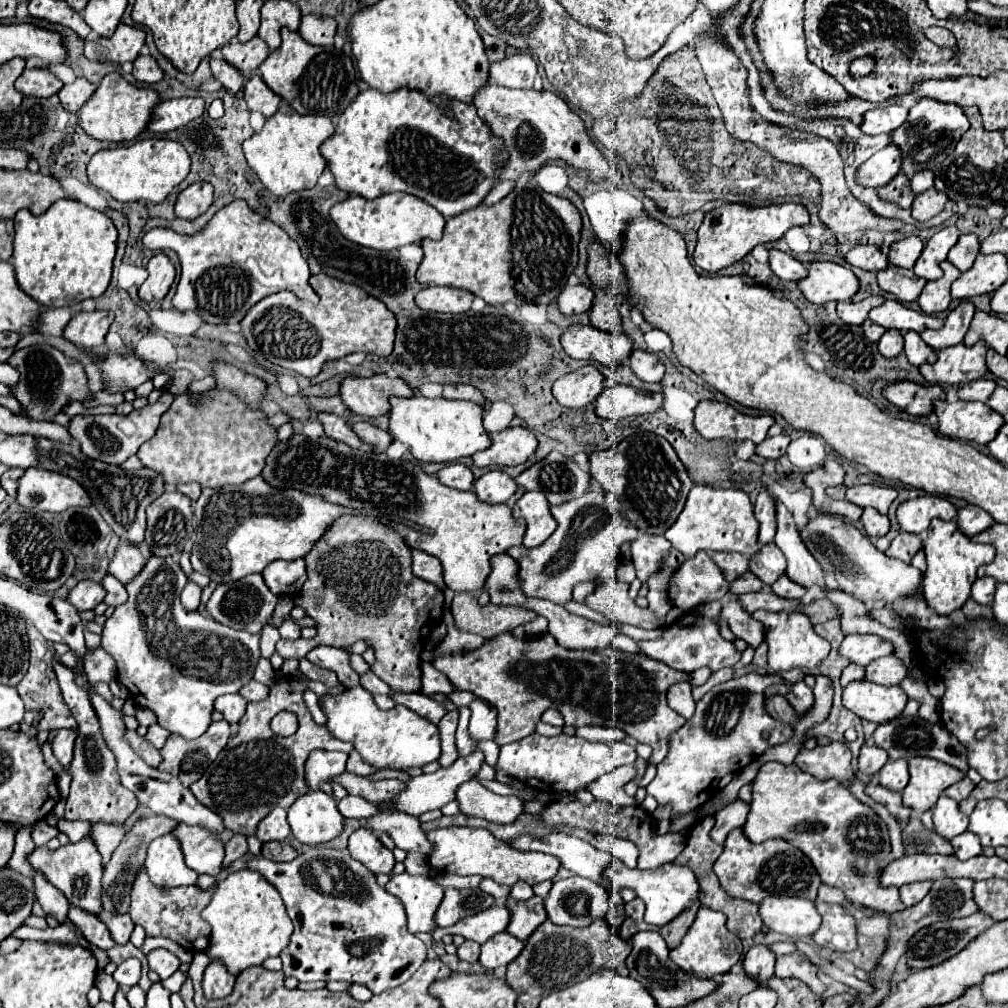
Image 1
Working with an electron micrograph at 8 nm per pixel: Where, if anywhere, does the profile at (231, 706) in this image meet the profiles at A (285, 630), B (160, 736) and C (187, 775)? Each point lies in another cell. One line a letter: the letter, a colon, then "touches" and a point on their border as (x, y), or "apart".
A: apart
B: apart
C: touches (229, 726)

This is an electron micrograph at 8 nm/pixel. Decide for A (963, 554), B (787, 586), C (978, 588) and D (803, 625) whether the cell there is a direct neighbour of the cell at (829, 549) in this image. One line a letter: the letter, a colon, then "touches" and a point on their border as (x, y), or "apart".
A: touches (922, 586)
B: apart
C: apart
D: apart

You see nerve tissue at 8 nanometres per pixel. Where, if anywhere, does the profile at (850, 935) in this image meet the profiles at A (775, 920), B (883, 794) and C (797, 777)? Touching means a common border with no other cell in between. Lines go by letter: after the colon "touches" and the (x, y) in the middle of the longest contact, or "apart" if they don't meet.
A: touches (819, 916)
B: apart
C: touches (837, 888)

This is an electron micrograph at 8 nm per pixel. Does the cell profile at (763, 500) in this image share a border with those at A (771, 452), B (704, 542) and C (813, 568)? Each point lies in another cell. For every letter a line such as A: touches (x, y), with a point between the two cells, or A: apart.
A: apart
B: touches (758, 523)
C: touches (775, 519)

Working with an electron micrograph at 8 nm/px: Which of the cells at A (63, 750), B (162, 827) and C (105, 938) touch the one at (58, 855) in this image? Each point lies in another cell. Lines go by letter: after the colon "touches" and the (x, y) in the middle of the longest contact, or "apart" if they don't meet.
A: apart
B: touches (101, 889)
C: touches (85, 909)

